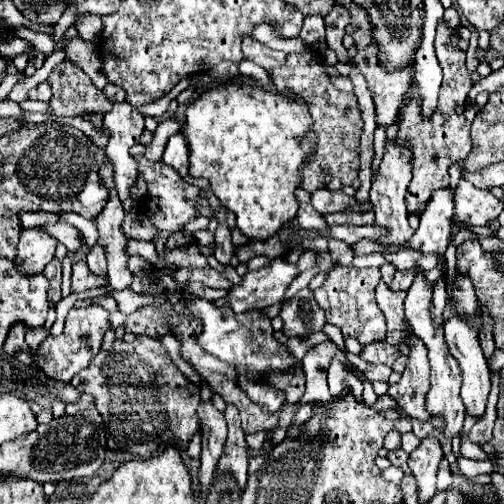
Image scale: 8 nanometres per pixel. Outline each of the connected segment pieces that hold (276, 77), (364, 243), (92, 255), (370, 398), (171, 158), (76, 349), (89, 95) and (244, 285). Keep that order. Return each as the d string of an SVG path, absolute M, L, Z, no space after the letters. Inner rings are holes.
M319 56L313 58L315 70L309 72L309 78L307 78L307 74L277 74L277 68L269 70L277 92L285 92L285 90L295 92L295 96L307 104L309 114L313 118L313 126L305 134L305 140L313 144L313 152L309 156L309 162L303 164L303 168L301 168L301 176L303 176L301 186L307 192L315 192L317 188L321 188L325 174L341 178L341 182L345 186L353 184L353 180L359 174L359 138L363 132L363 120L359 114L357 98L353 94L339 92L331 84L327 74L323 74L323 72L317 74L319 62L321 62Z
M361 240L361 242L355 242L351 246L353 254L355 256L363 256L363 254L381 254L381 248L377 248L377 242L373 240Z
M97 244L89 254L87 254L87 266L91 272L107 272L107 260L103 248Z
M353 372L353 374L359 378L364 386L363 390L363 400L368 405L371 406L377 401L377 395L375 394L372 384L369 383L362 372Z
M183 132L175 134L169 138L165 152L163 152L163 162L175 168L183 178L187 176L187 164L189 164L189 152L187 152L187 142Z
M91 304L87 308L71 308L67 320L65 320L65 330L59 336L47 336L45 342L41 342L37 346L37 350L31 354L35 366L41 368L41 364L47 364L51 368L45 368L43 372L55 380L61 382L69 382L79 370L83 370L91 358L99 352L103 336L109 328L109 312L105 308L101 308L99 304ZM41 358L47 358L45 362L41 362Z
M71 60L61 62L49 76L53 90L51 108L59 116L77 116L81 112L109 112L111 102L103 90L99 90L91 78Z
M275 258L267 268L249 270L241 278L241 284L233 284L227 290L227 302L237 314L281 304L287 286L297 274L295 264L289 264L285 258Z

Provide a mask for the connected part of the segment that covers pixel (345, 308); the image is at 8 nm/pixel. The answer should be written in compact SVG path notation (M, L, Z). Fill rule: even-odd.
M335 266L325 282L315 290L315 300L323 306L327 322L339 326L343 336L355 338L361 346L385 340L385 316L375 302L375 288L381 282L379 268L355 268L355 266Z

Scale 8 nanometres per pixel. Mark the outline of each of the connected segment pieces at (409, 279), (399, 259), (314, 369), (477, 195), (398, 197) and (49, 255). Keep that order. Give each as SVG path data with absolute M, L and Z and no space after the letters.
M396 271L391 288L393 290L407 290L413 284L415 278L414 271Z
M401 250L397 254L385 254L385 258L389 262L393 262L397 266L397 270L419 270L419 266L415 266L415 260L421 254L417 250Z
M333 342L317 344L301 360L305 378L307 378L307 390L305 390L305 396L303 396L305 402L331 398L331 392L327 388L327 368L329 368L333 359L338 359L342 363L351 363Z
M465 178L459 180L455 190L455 220L469 226L487 226L489 220L497 218L503 204L485 190L473 188Z
M397 138L387 140L381 166L379 166L377 174L373 176L373 184L369 190L369 198L373 204L373 212L375 212L375 224L389 230L389 236L381 240L383 244L403 244L413 234L413 230L409 228L409 222L407 222L407 206L405 206L405 192L407 192L409 180L413 176L411 168L413 166L409 164L409 148L401 148L401 144L397 144Z
M39 228L23 230L17 244L17 256L13 262L17 264L19 272L35 276L37 272L43 272L43 268L53 260L55 246L57 240L41 232Z

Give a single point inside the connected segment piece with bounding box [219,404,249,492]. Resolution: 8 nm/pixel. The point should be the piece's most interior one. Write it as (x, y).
(234, 460)

